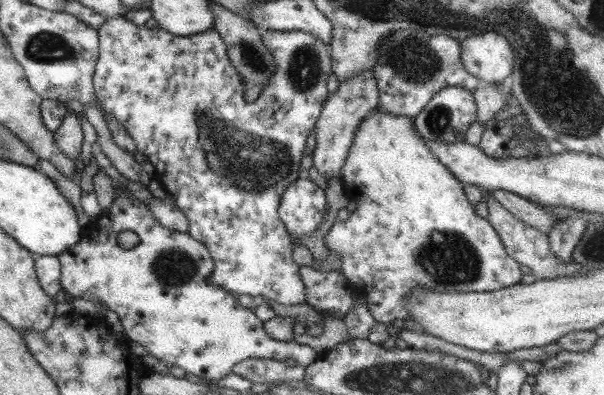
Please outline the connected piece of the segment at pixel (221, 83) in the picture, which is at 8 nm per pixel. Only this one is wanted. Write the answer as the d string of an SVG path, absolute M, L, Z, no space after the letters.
M118 16L107 19L96 31L99 34L99 57L93 77L95 97L102 108L106 109L114 119L118 119L118 123L136 141L139 152L143 153L150 161L155 170L153 177L159 181L168 192L168 195L172 197L175 205L188 218L187 233L195 240L201 241L208 248L211 258L214 260L214 271L210 275L209 281L218 284L227 292L264 297L264 299L275 301L280 305L292 306L306 303L306 288L299 272L301 265L298 265L292 257L294 242L278 215L278 209L282 194L286 191L288 185L299 178L306 139L308 139L311 130L315 129L316 122L322 113L323 104L326 103L328 95L330 95L327 89L331 70L329 51L334 46L323 45L319 40L304 31L261 31L263 43L274 57L277 67L270 85L262 91L260 97L254 103L246 103L244 100L246 91L244 81L230 64L227 57L227 47L214 28L199 35L179 37L171 35L168 31L159 27L147 29L145 26L133 25L125 17Z

